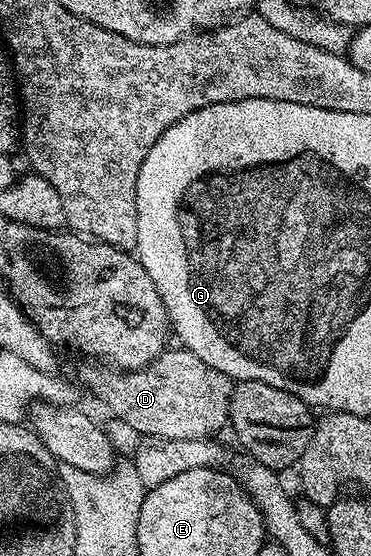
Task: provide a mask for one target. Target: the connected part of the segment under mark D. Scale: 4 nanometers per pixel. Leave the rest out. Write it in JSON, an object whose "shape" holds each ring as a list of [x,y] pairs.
{"shape":[[[164,349],[152,363],[136,371],[120,371],[94,362],[84,362],[78,382],[88,387],[116,419],[125,421],[142,437],[210,439],[228,426],[233,381],[225,373],[205,365],[191,351]]]}

